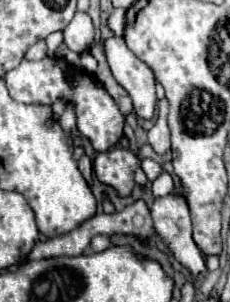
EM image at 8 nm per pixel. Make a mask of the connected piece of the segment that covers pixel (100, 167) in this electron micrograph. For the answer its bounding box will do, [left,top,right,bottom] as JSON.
[94,135,140,197]

